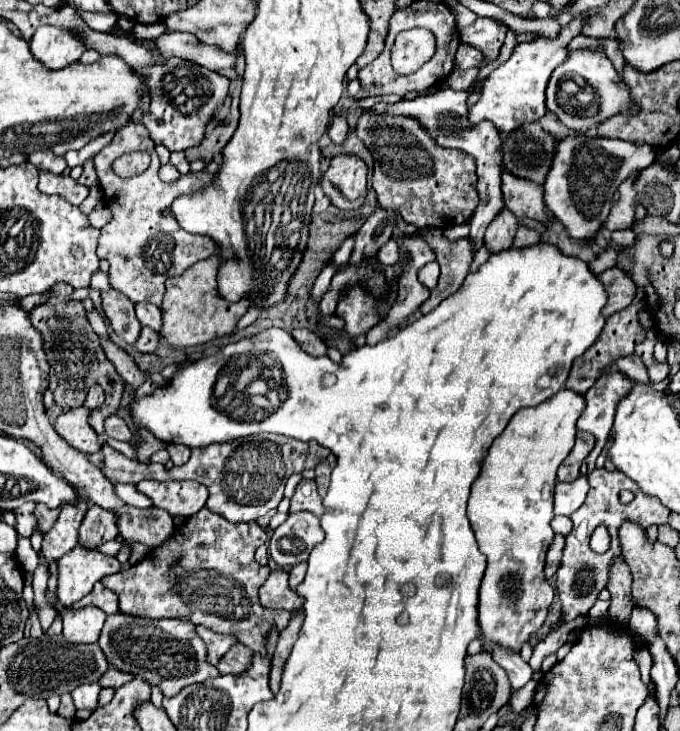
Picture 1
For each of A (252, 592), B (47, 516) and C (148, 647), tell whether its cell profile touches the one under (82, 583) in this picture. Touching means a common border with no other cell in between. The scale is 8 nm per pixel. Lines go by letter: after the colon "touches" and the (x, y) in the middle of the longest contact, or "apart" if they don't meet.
A: touches (111, 573)
B: apart
C: apart

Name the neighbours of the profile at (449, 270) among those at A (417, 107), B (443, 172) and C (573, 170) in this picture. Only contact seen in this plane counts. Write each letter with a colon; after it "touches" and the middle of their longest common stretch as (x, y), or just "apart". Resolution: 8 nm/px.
A: touches (473, 243)
B: touches (431, 227)
C: apart

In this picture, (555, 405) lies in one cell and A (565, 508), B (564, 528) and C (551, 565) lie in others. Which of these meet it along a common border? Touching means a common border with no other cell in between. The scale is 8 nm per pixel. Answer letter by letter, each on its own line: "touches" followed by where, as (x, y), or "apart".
A: touches (553, 498)
B: touches (550, 524)
C: touches (544, 560)

